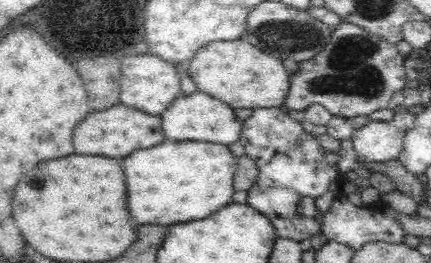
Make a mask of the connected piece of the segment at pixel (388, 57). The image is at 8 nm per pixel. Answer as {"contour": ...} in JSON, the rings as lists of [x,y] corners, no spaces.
{"contour":[[[340,22],[330,34],[328,43],[313,58],[300,62],[300,70],[290,74],[286,95],[288,111],[303,111],[313,104],[322,105],[332,116],[353,119],[370,116],[374,111],[387,109],[396,91],[406,87],[404,56],[396,44],[364,28]]]}

